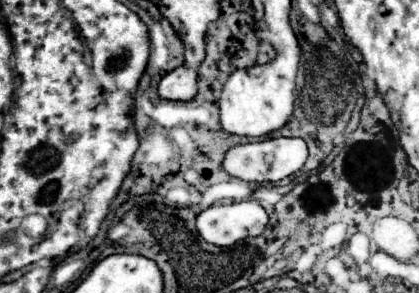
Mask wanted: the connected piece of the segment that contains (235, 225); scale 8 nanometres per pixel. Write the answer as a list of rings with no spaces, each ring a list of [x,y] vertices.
[[[255,200],[211,206],[197,216],[199,236],[217,246],[233,246],[239,240],[259,236],[269,222],[267,212]]]

